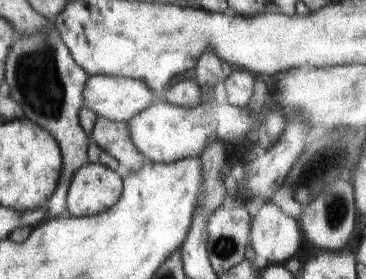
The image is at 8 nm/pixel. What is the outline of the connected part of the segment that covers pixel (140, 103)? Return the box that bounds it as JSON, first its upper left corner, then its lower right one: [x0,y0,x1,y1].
[84,75,153,123]

